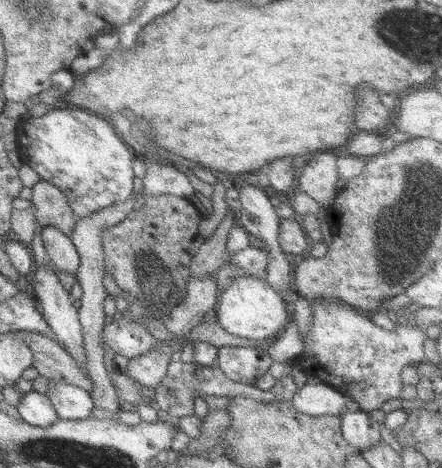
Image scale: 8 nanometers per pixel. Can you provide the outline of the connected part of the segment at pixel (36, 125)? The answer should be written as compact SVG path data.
M58 105L41 117L26 116L20 119L16 132L19 145L31 160L29 166L42 181L55 185L68 196L69 206L78 221L129 200L129 195L133 194L136 155L107 120L80 108Z

